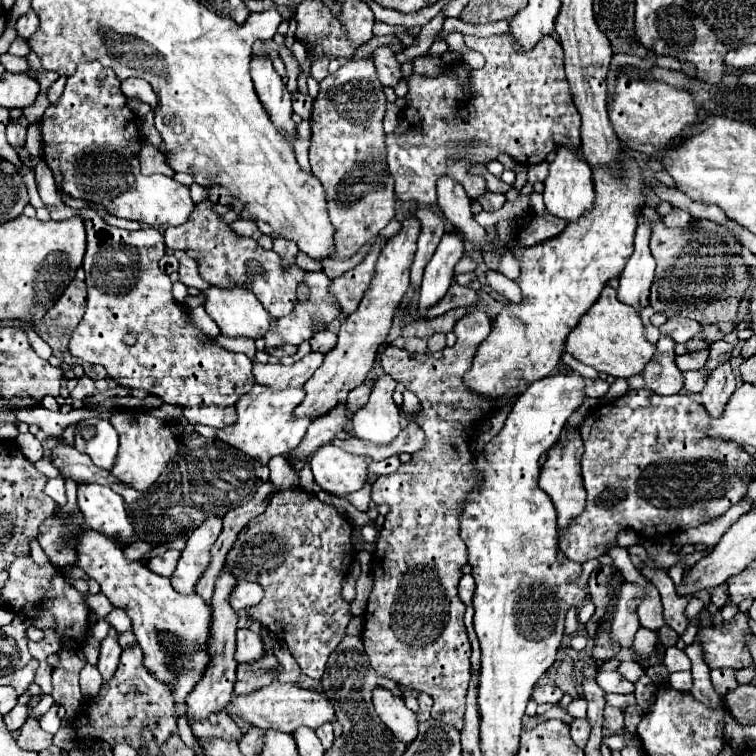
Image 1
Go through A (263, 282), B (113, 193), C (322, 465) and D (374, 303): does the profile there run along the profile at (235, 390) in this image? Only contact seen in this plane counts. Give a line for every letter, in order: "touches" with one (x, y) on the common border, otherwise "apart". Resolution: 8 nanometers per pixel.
A: touches (164, 238)
B: touches (53, 176)
C: apart
D: apart

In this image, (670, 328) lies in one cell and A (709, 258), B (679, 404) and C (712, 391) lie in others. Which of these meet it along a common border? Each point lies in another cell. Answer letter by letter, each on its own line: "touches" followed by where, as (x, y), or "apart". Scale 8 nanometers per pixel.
A: touches (687, 317)
B: apart
C: apart

